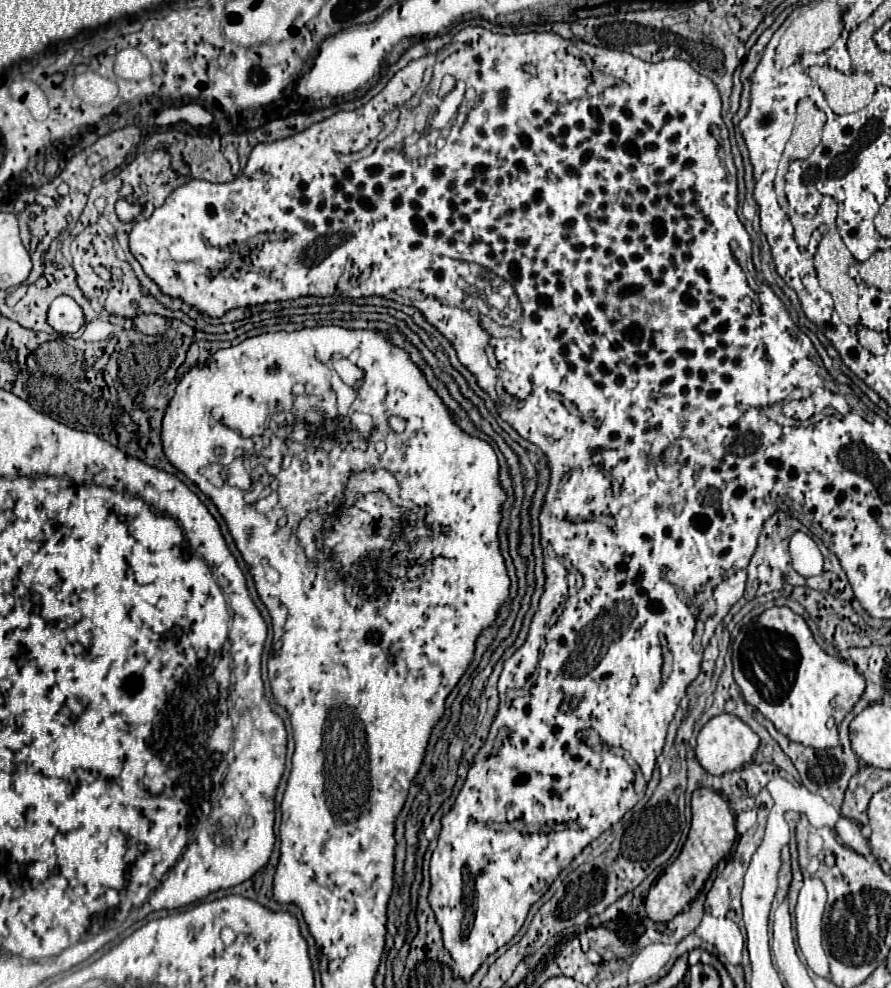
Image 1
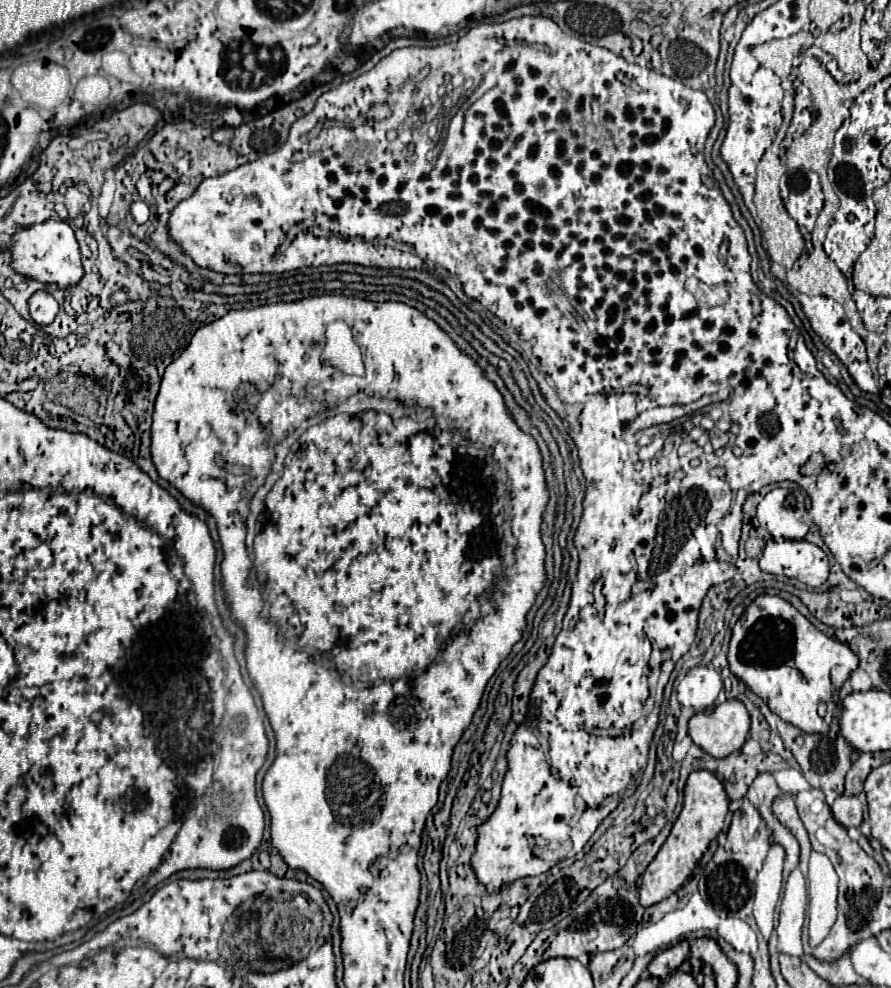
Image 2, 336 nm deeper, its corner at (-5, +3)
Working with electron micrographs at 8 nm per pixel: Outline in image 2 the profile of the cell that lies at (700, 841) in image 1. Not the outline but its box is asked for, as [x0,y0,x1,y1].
[639,769,729,907]

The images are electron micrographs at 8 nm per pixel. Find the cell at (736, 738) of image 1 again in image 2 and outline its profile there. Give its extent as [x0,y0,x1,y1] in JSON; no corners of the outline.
[689,699,749,757]

